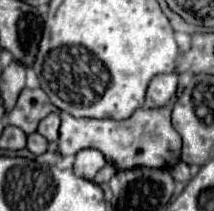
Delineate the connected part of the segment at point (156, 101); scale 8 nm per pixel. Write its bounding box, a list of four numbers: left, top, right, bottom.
[145,74,177,108]

